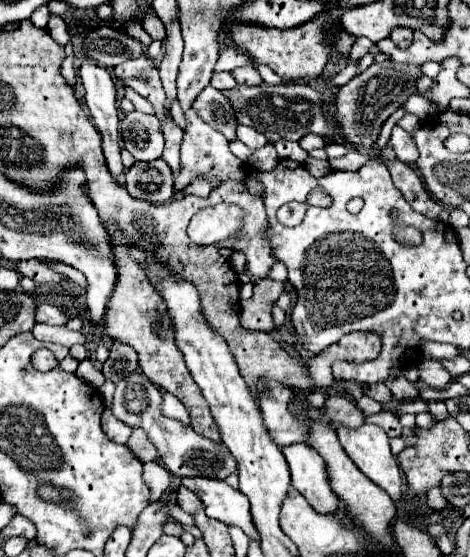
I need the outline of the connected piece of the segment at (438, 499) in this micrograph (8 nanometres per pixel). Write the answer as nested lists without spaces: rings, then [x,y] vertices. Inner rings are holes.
[[[436,487],[436,489],[430,489],[428,493],[426,493],[426,505],[428,505],[428,509],[432,509],[432,511],[444,511],[444,509],[448,509],[448,507],[452,507],[448,501],[446,501],[446,497],[442,495],[442,491]]]

